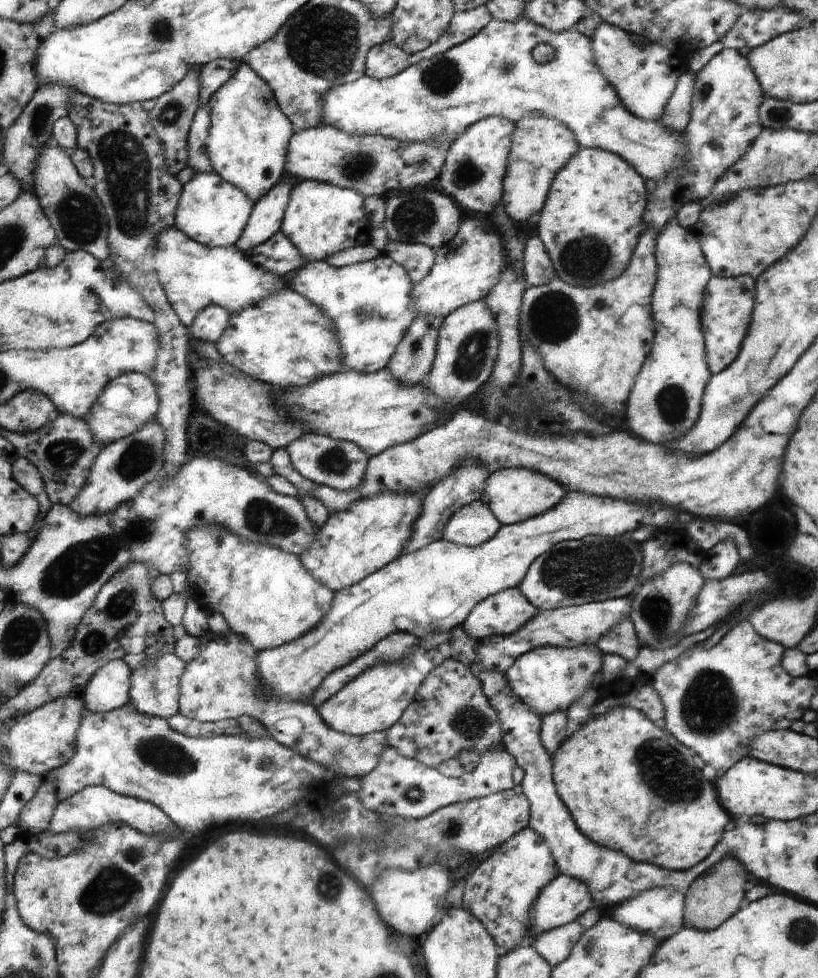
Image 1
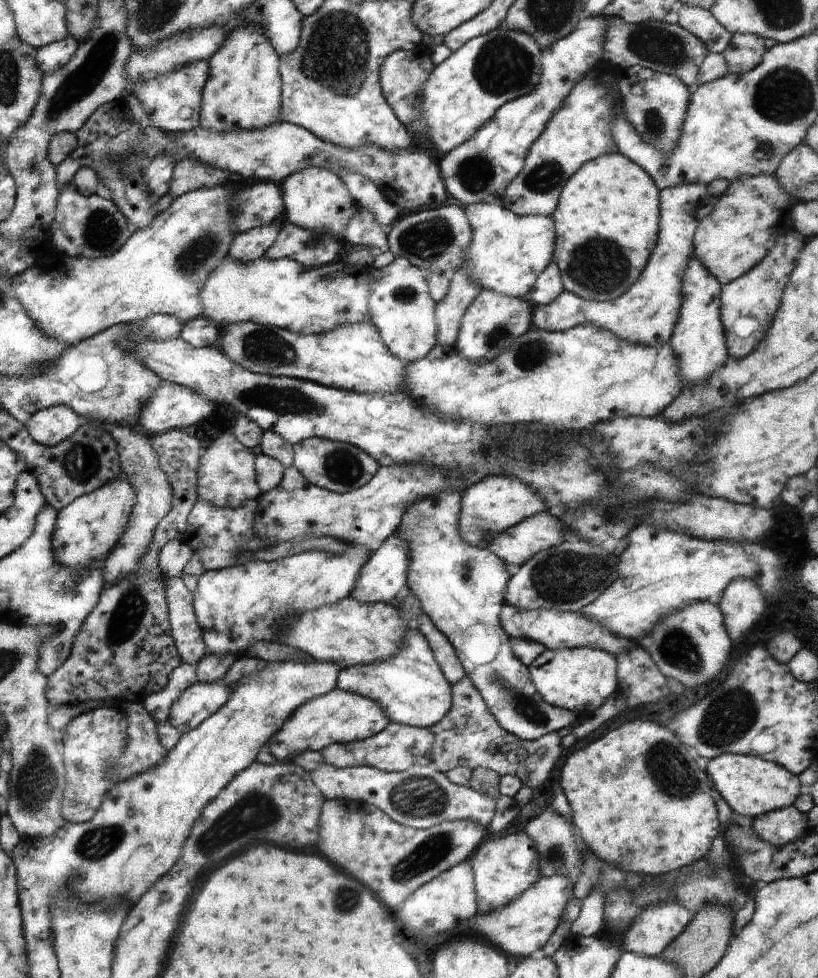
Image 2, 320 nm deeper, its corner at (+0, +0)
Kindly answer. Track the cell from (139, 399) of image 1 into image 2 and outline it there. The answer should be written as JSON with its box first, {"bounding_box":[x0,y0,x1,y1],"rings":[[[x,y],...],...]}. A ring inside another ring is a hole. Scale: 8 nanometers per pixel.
{"bounding_box":[138,381,214,436],"rings":[[[162,381],[160,388],[151,396],[141,412],[138,429],[148,436],[159,435],[164,431],[192,426],[196,422],[206,420],[210,414],[214,414],[214,403],[207,397],[202,400],[200,393],[187,386]]]}

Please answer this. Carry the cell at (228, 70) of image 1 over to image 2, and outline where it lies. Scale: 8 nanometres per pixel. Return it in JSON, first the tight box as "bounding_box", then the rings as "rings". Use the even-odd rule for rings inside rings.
{"bounding_box":[130,59,211,133],"rings":[[[204,59],[184,63],[176,71],[134,83],[133,86],[130,86],[131,92],[140,100],[152,126],[162,129],[166,133],[191,131],[200,126],[199,114],[202,110],[202,92],[206,88],[210,70],[211,66]]]}

